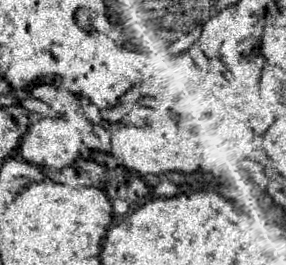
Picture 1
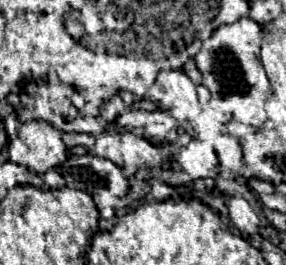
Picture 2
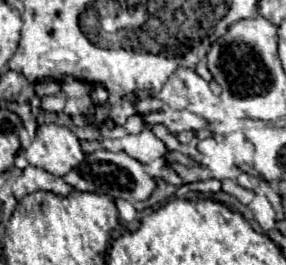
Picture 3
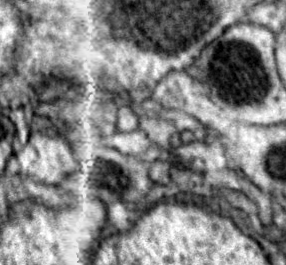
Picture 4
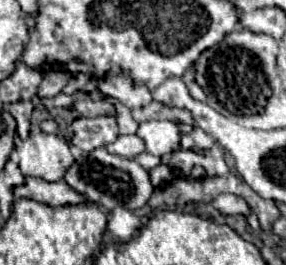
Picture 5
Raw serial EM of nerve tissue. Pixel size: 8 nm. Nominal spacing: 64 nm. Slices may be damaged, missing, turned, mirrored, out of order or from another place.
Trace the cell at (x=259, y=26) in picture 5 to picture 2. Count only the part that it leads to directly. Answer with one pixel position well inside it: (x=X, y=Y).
(x=261, y=13)

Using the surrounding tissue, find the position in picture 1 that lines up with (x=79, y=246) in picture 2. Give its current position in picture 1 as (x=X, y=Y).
(x=95, y=241)

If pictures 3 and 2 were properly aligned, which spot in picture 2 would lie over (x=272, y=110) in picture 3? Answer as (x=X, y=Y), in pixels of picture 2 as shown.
(x=254, y=115)

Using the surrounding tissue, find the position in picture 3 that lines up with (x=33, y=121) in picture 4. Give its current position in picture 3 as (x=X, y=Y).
(x=40, y=116)

